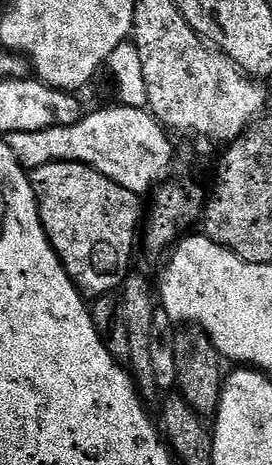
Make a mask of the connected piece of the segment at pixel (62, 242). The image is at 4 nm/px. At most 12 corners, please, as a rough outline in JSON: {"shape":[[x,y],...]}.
{"shape":[[92,167],[33,170],[50,246],[94,299],[121,290],[139,198]]}

